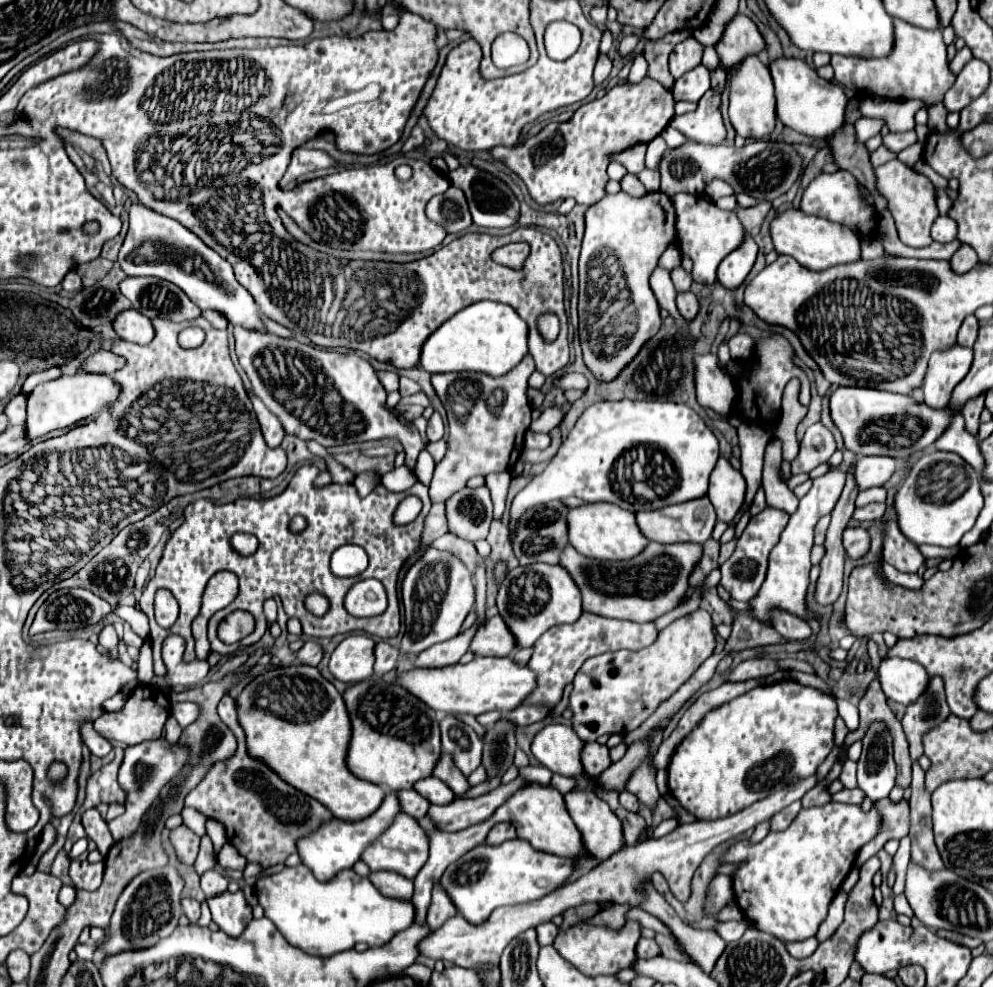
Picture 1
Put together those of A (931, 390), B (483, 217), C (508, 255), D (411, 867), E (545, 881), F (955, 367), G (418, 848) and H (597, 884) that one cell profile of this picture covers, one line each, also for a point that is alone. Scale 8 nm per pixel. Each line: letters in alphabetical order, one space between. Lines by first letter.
A F
B
C
D G
E
H

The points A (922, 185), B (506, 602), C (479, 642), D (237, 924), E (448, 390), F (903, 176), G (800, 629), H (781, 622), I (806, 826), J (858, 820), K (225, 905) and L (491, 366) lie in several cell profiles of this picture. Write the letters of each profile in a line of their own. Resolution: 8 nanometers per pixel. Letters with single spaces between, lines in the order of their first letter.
A F
B
C
D K
E
G H
I J
L

